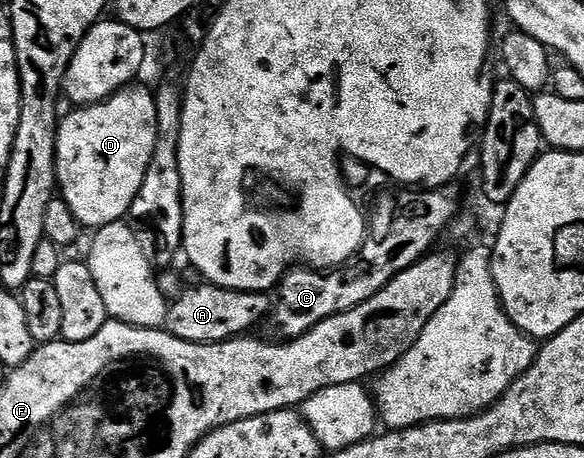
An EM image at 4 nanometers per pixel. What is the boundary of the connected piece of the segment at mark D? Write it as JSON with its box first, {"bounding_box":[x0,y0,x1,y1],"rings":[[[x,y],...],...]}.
{"bounding_box":[55,85,157,232],"rings":[[[139,85],[125,86],[95,106],[72,109],[72,114],[64,113],[59,123],[55,145],[57,194],[65,204],[69,204],[80,227],[87,229],[88,226],[88,231],[94,232],[107,224],[124,221],[131,213],[141,180],[145,180],[145,168],[149,168],[149,160],[157,144],[157,104],[154,93]]]}

